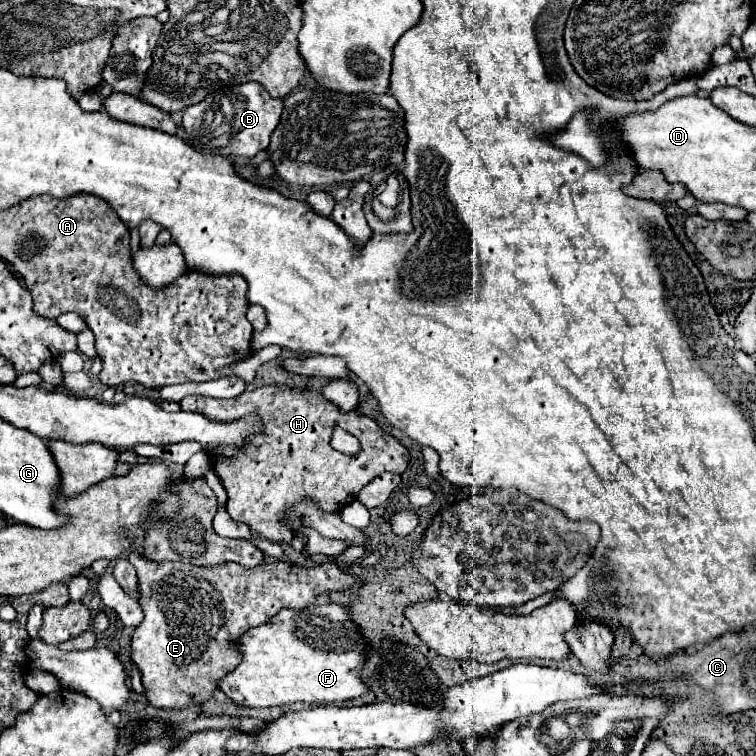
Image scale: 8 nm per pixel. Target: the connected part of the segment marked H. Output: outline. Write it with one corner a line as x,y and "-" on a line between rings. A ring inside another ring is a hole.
263,386
255,388
251,392
243,392
237,398
231,400
215,400
215,398
205,398
205,396
187,396
181,402
181,410
185,412
199,412
205,418
211,418
213,422
235,422
239,418
245,418
247,414
257,414
257,418
263,422
261,434
251,436
241,448
237,446
225,446
219,448
219,456
223,456
225,462
213,460
213,470
219,476
221,484
227,490
227,512
231,514
233,520
245,522
253,532
259,536
273,540
273,542
291,542
291,530
287,524
281,520
285,518
285,510
305,496
315,498
325,512
339,512
343,506
353,502
359,494
359,490
369,484
373,478
377,478
383,472
393,472
393,474
403,474
407,470
407,464
411,460
409,450
399,444
393,436
385,434
377,422
369,416
359,414
357,410
353,412
341,412
333,402
325,400
319,392
311,390
301,390
301,388
289,388
289,386
-
333,424
341,426
349,434
353,434
361,442
361,452
357,456
345,456
343,452
337,452
331,448
331,430

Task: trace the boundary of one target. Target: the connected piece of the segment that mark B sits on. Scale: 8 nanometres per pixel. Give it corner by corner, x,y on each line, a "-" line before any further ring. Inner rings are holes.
247,82
229,90
209,94
199,104
189,106
183,112
183,130
189,138
189,144
201,154
253,158
257,152
269,146
269,136
279,124
281,108
281,98
269,96
267,90
257,82

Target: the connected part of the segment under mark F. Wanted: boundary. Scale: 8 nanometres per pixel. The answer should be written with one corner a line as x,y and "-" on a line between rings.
311,604
303,610
283,608
267,624
247,630
247,634
237,638
233,646
243,658
233,672
229,672
219,680
217,688
231,702
239,706
265,708
265,706
283,706
287,702
327,704
327,702
343,702
349,698
359,698
367,690
367,686
361,680
365,640
359,634
357,624
351,622
347,610
337,604
321,604
321,606

